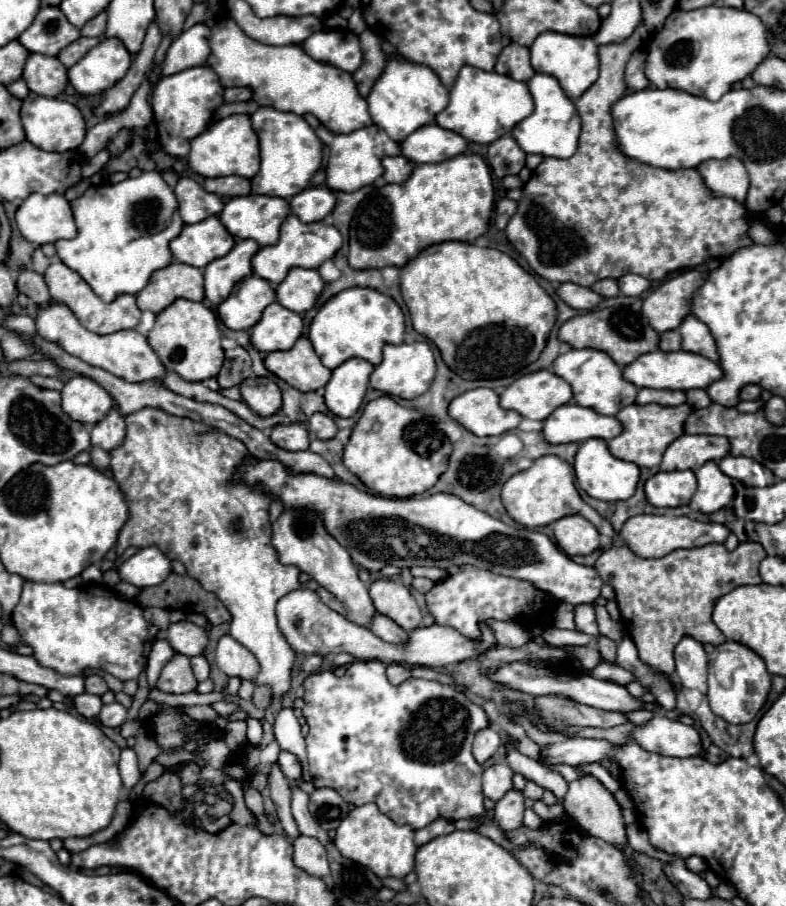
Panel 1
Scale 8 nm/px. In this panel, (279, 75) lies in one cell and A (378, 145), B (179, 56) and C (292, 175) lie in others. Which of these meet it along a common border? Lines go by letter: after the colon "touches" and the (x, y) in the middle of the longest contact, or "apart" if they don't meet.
A: touches (344, 132)
B: touches (209, 45)
C: touches (281, 110)

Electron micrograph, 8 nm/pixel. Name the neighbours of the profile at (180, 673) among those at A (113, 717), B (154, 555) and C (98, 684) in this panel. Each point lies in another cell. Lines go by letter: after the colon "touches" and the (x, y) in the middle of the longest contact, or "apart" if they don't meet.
A: apart
B: apart
C: apart

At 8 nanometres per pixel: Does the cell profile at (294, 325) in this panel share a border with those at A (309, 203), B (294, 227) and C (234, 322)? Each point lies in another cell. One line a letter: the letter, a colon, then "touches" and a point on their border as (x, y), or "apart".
A: apart
B: apart
C: touches (261, 314)

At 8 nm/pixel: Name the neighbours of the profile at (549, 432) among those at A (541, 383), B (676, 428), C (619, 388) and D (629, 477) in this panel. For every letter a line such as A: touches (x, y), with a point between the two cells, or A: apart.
A: touches (557, 408)
B: touches (620, 431)
C: touches (592, 409)
D: touches (593, 438)

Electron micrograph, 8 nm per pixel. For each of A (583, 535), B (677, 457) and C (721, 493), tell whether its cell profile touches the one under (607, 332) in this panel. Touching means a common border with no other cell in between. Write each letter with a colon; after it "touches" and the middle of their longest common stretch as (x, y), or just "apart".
A: apart
B: apart
C: apart

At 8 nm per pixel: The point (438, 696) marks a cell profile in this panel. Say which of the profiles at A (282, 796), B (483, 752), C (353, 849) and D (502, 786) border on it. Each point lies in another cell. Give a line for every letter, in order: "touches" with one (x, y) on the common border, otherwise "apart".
A: apart
B: touches (473, 742)
C: touches (386, 814)
D: touches (481, 784)

